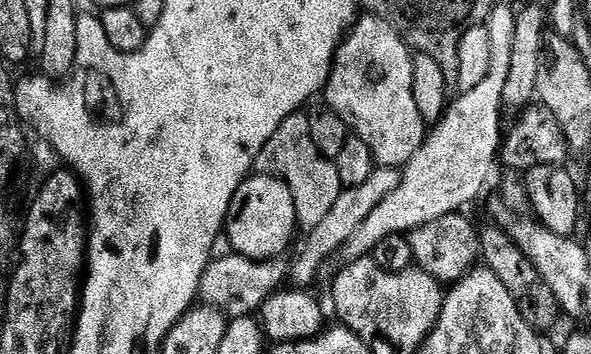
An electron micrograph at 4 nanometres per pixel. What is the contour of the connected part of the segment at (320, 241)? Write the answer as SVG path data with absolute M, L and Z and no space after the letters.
M377 168L370 176L370 180L366 180L363 184L357 186L349 186L341 189L338 201L334 204L334 208L330 208L322 224L318 224L318 228L314 228L305 238L304 251L297 256L296 262L291 263L290 278L297 287L311 287L311 282L320 274L320 269L327 264L328 258L332 258L341 253L343 246L350 236L357 232L362 225L362 220L366 216L370 216L374 208L385 200L394 187L400 182L401 171L396 168Z

